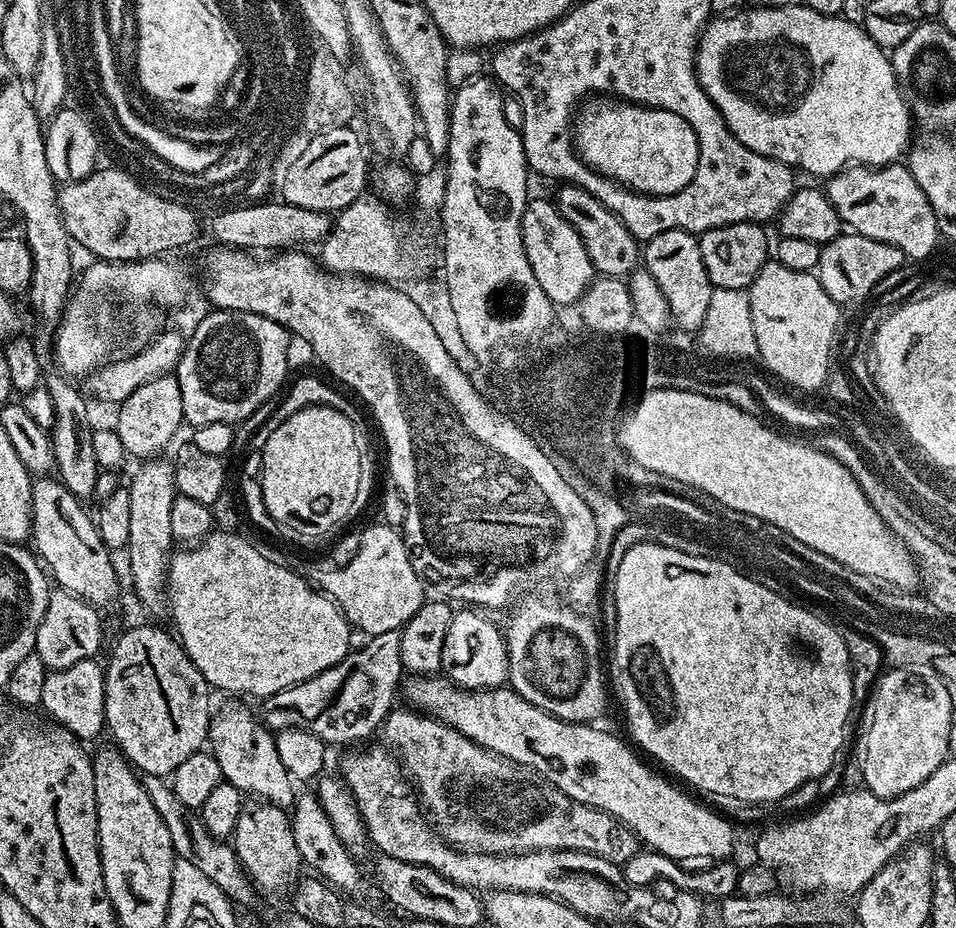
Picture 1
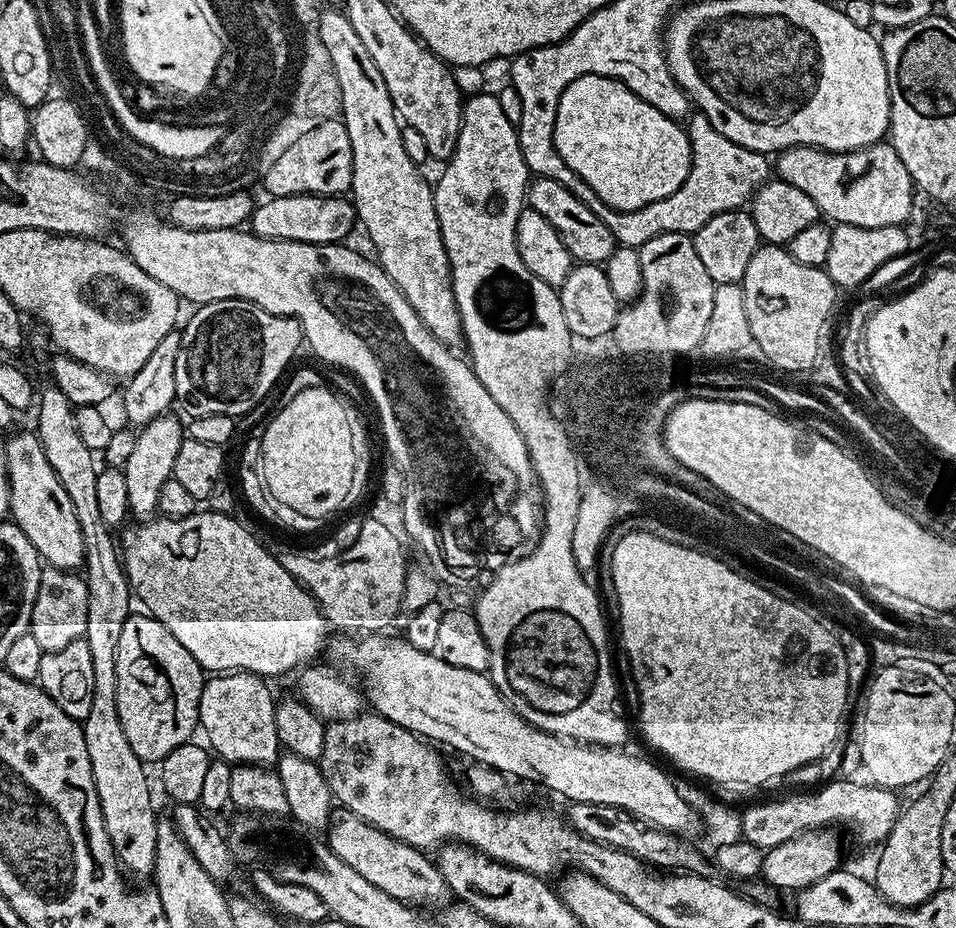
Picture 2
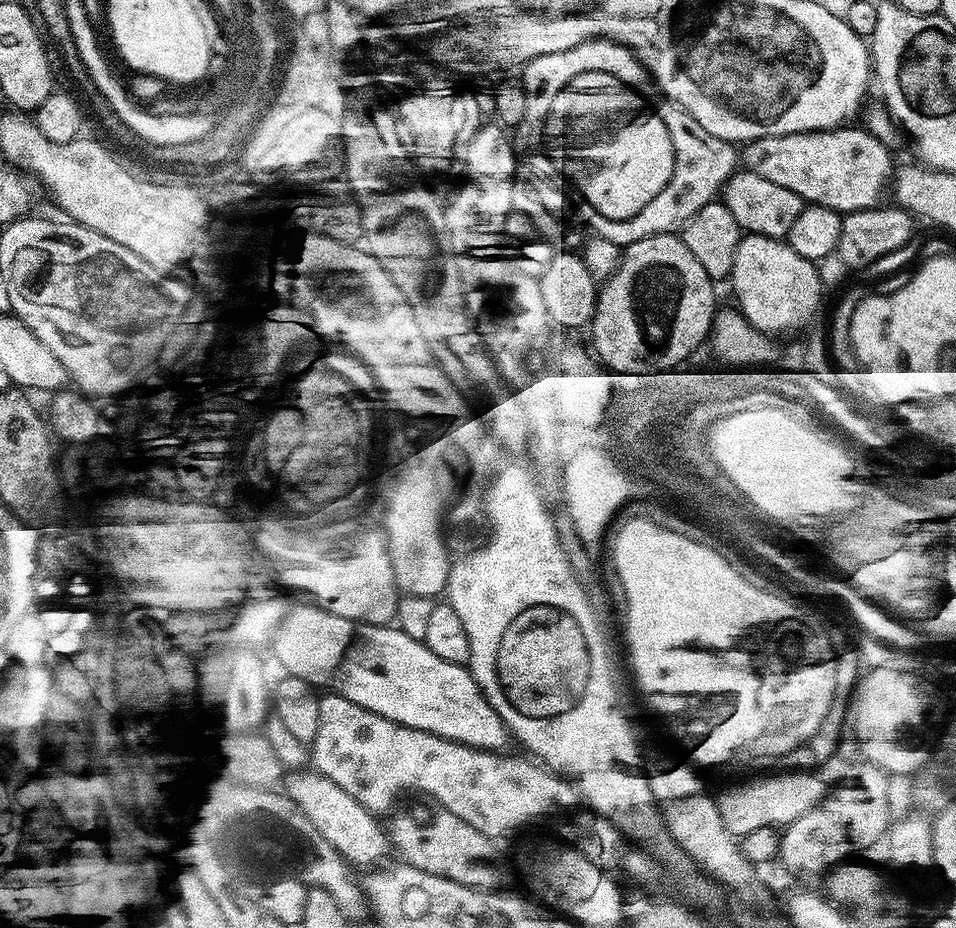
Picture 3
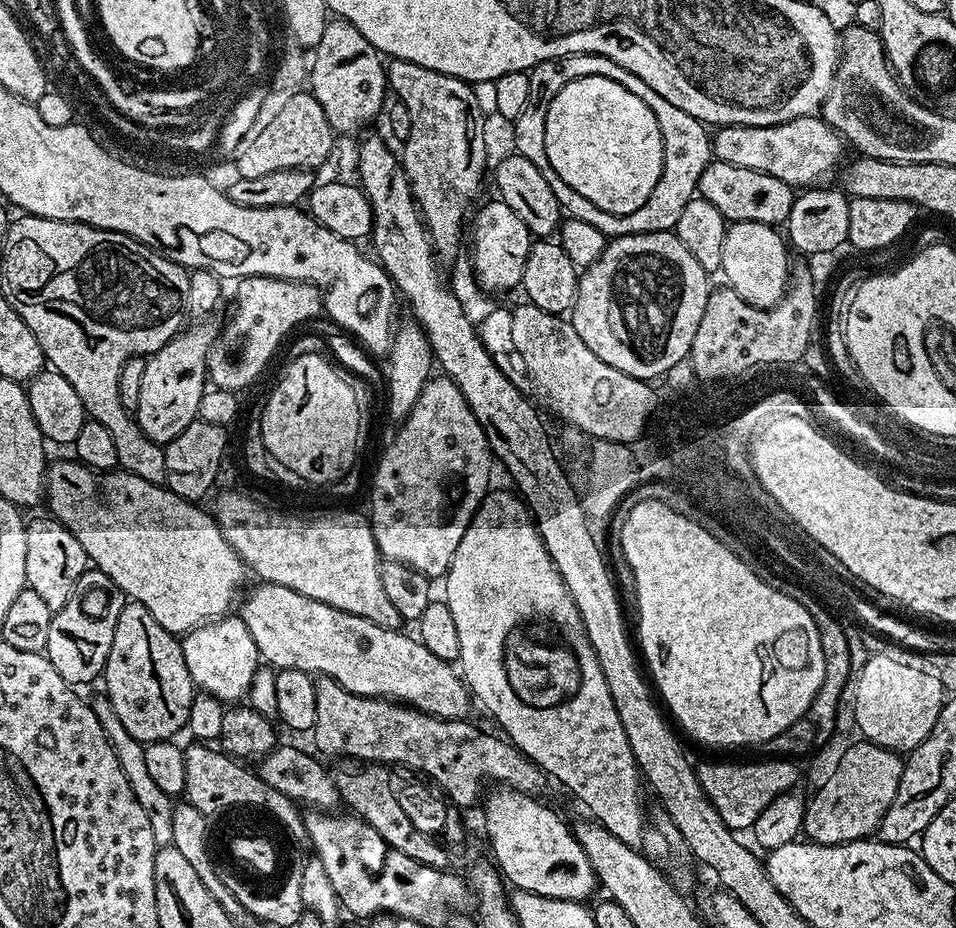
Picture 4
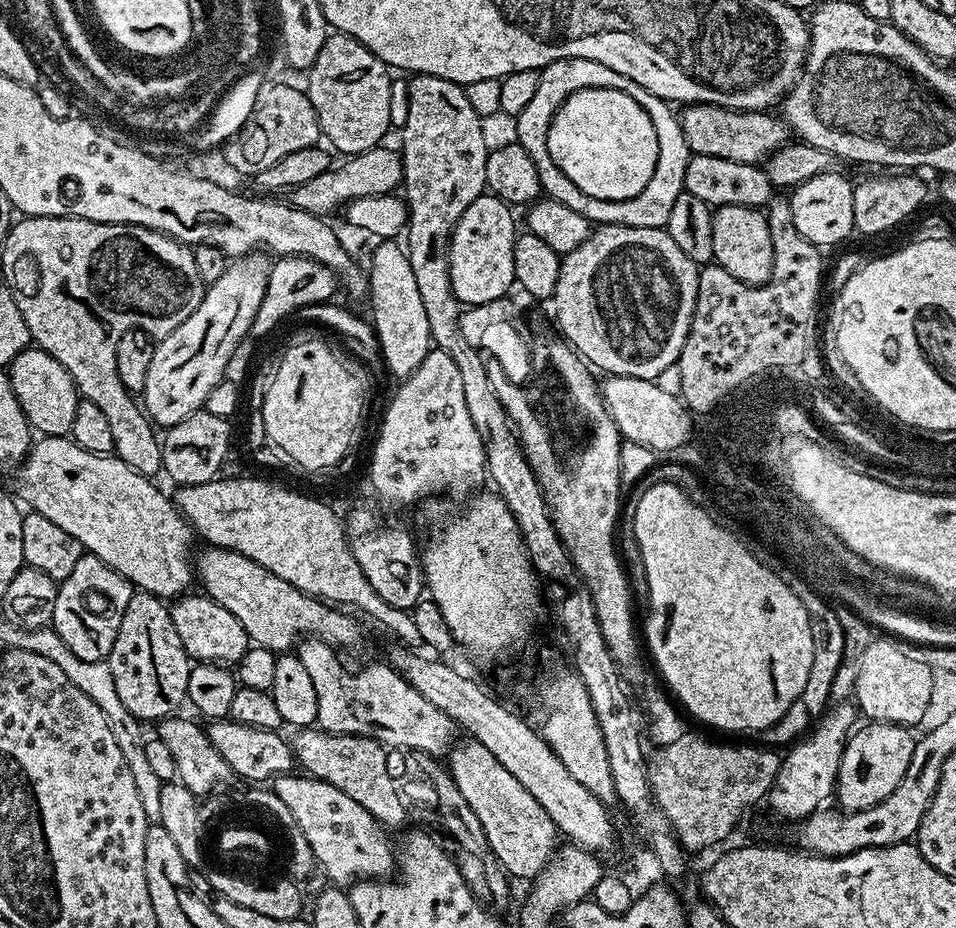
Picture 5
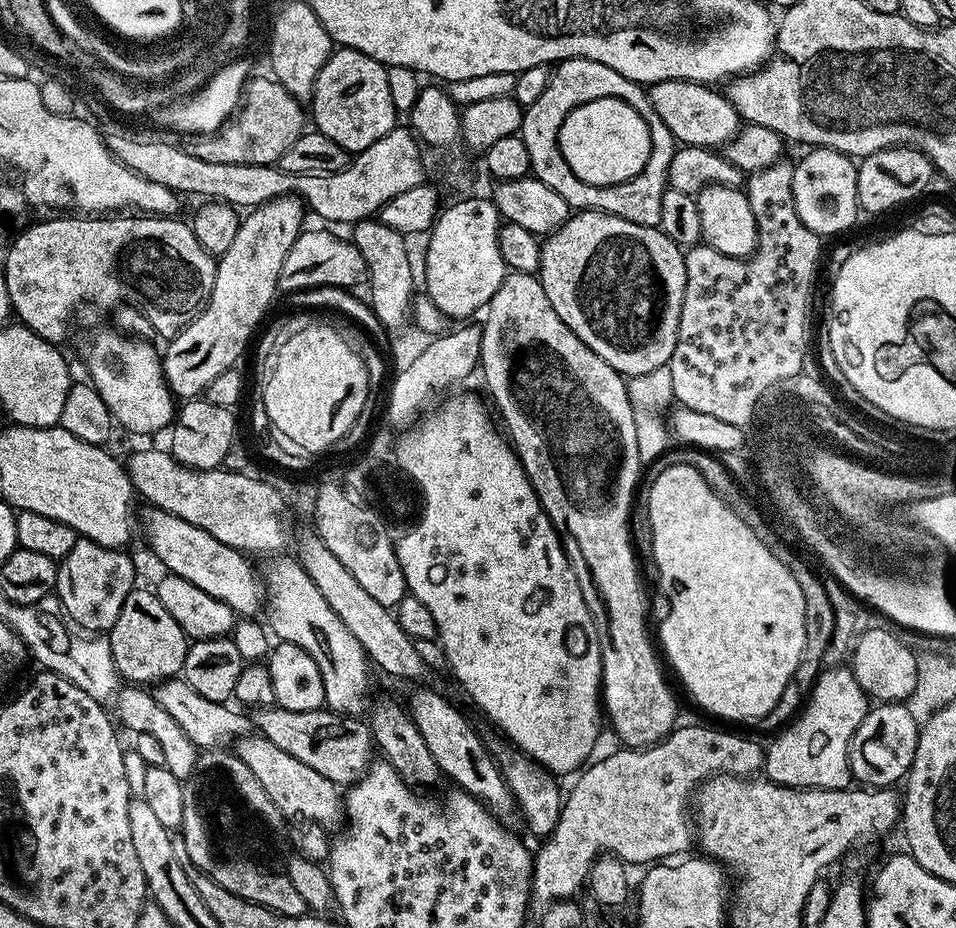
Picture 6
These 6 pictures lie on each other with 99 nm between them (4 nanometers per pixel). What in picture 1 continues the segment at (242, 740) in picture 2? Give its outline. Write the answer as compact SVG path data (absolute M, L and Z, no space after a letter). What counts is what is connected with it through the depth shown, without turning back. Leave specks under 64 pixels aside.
M236 703L240 704L228 704L221 712L219 709L213 715L212 723L208 725L210 751L216 757L218 766L222 766L224 780L233 784L240 793L259 798L265 804L291 809L294 803L294 781L278 758L275 735L260 723L253 709L251 712L244 705L247 703Z

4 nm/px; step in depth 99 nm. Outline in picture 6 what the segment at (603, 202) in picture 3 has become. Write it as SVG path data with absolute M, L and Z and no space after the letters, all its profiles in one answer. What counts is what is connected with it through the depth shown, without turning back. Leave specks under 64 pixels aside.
M612 97L576 107L559 128L559 149L575 176L604 188L636 177L649 160L651 145L642 116L627 102Z

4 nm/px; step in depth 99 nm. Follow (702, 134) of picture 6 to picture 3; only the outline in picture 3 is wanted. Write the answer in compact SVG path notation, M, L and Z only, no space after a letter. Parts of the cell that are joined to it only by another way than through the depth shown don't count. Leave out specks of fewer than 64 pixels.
M841 126L826 132L799 132L798 134L778 134L770 138L758 138L743 145L742 164L749 172L756 172L758 178L767 178L785 190L794 190L808 204L826 206L841 214L877 207L880 195L885 195L894 175L894 163L889 145L883 144L867 127Z

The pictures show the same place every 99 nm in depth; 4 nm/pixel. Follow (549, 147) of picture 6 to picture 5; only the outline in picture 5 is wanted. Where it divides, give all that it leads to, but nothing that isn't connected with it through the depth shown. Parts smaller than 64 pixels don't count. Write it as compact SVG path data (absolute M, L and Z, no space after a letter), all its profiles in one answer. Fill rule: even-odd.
M556 61L550 62L545 68L539 69L538 87L531 101L522 109L522 114L514 117L516 124L515 143L530 154L530 162L534 162L534 170L538 170L538 178L543 195L549 200L562 202L562 206L570 206L570 210L582 214L593 225L617 224L618 226L638 226L639 228L663 228L667 229L670 209L674 206L678 194L684 191L684 175L688 165L689 150L688 143L684 137L684 131L680 125L680 117L670 110L669 101L663 100L661 104L656 104L656 99L652 100L654 94L644 96L644 91L640 92L642 86L636 88L638 82L628 84L630 78L620 80L622 74L612 76L610 72L604 72L604 68L596 68L596 62L591 64L558 64ZM585 84L591 88L611 88L616 84L614 90L628 94L634 98L646 110L650 116L650 121L657 130L658 150L657 165L654 174L651 175L645 189L636 197L626 198L624 201L606 201L602 198L590 197L584 194L574 183L554 164L554 159L550 158L547 150L547 134L551 120L558 112L559 108L576 91L586 90Z

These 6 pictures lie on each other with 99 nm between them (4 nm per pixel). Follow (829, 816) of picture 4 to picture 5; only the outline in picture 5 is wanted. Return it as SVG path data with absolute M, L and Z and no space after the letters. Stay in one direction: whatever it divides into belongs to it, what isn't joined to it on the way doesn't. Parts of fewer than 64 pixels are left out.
M881 720L865 723L857 727L844 746L842 762L836 775L835 799L840 799L839 807L849 812L866 810L882 798L894 794L894 786L902 782L914 754L917 737L911 736L903 724L887 724Z

